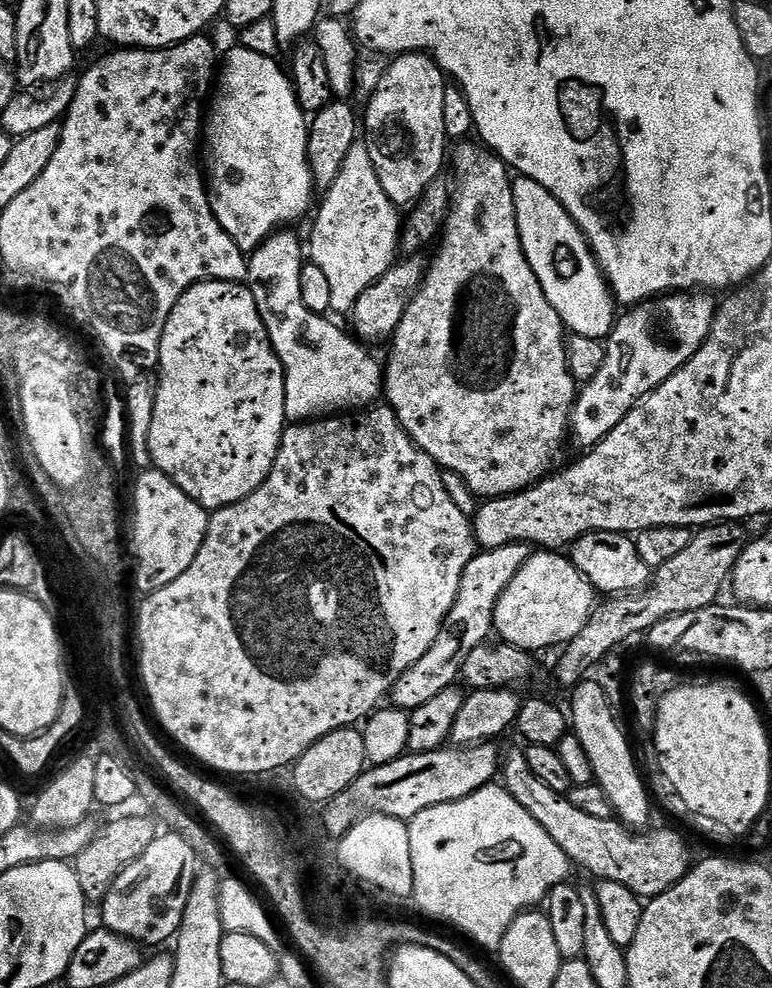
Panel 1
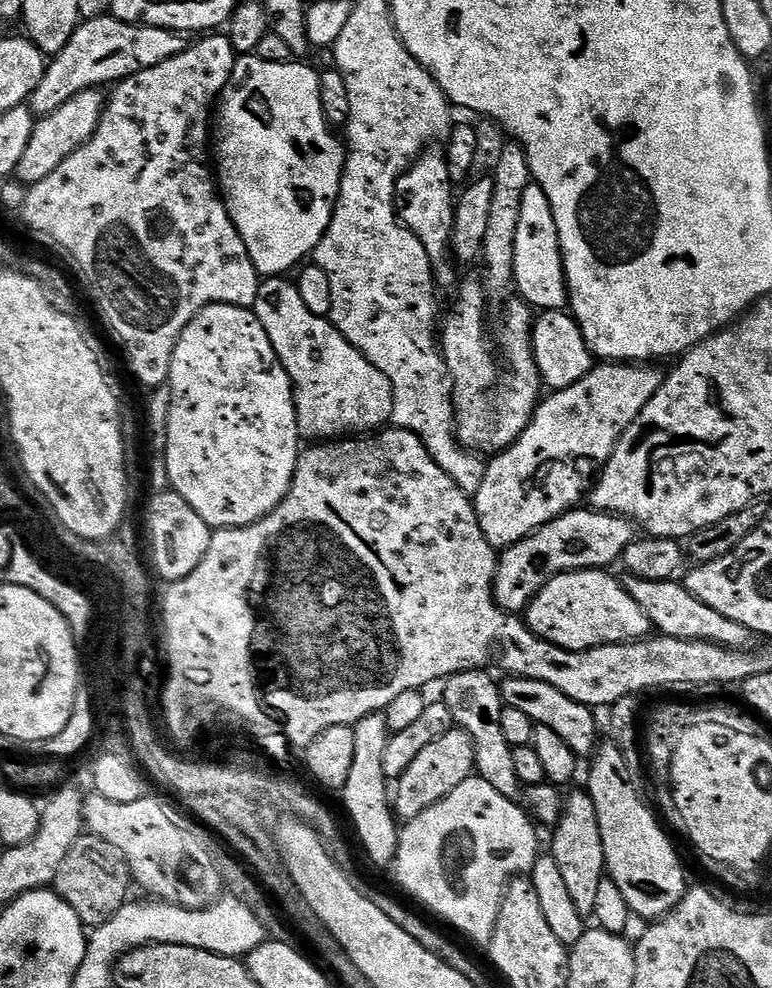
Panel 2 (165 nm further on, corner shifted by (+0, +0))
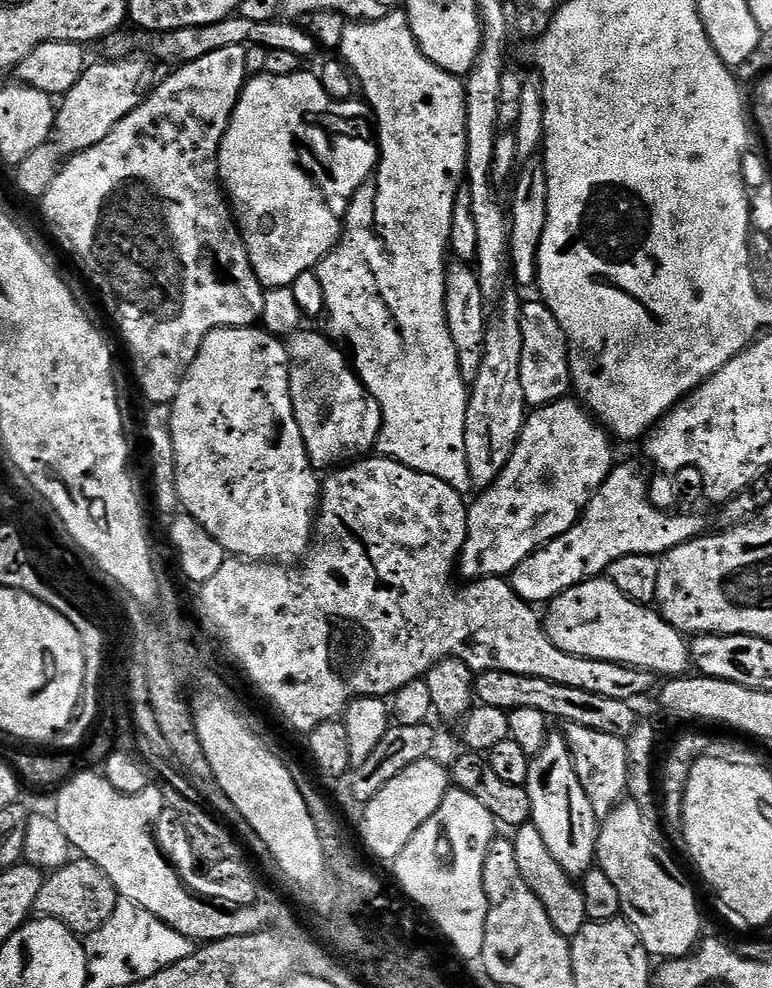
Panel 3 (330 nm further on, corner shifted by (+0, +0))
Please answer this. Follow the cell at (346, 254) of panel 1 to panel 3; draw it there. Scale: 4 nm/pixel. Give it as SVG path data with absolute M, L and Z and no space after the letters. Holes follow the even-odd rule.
M388 10L382 18L377 20L366 20L363 22L352 22L345 27L342 34L342 42L338 49L339 55L342 57L345 64L348 65L349 72L352 73L355 83L364 91L364 96L368 99L368 104L372 107L372 112L376 115L376 124L374 120L374 128L378 133L378 143L380 146L380 160L376 163L376 171L373 172L370 177L360 189L354 194L354 198L350 202L348 207L348 213L344 215L344 231L340 234L340 240L337 242L335 248L331 252L326 253L324 257L320 259L320 263L316 265L314 271L318 282L322 282L322 294L326 294L326 306L324 307L324 316L326 321L328 320L328 328L326 327L326 335L345 356L348 357L353 368L356 369L356 374L359 376L360 381L364 383L364 389L368 391L369 396L375 398L380 404L384 414L384 421L380 424L380 436L376 439L375 451L382 456L388 456L391 460L396 460L400 464L410 466L410 470L418 470L422 474L432 474L434 478L442 478L442 482L446 482L446 486L454 486L454 490L461 494L468 494L468 491L473 491L474 485L470 478L470 466L466 462L466 410L468 409L468 394L470 391L469 385L462 378L460 373L460 367L458 366L458 350L454 350L454 338L450 338L450 326L446 326L446 274L448 273L448 264L446 261L450 256L450 245L448 239L450 238L450 230L452 229L452 223L454 222L454 202L456 201L456 195L458 190L462 187L466 180L466 98L464 97L464 85L465 81L458 76L452 76L446 70L442 70L434 62L430 62L430 58L426 58L426 54L420 48L420 43L414 38L412 33L412 27L408 21L407 11L404 10Z

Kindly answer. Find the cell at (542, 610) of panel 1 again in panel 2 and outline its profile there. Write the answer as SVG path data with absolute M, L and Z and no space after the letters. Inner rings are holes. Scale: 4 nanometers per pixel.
M586 568L582 572L564 572L560 576L554 577L550 583L545 586L538 595L533 598L532 603L526 609L526 623L528 629L540 636L544 640L549 640L554 646L565 648L571 652L585 652L587 648L597 648L600 644L630 644L634 640L643 640L649 635L650 625L646 614L642 610L642 606L638 606L638 602L634 602L634 598L626 591L623 583L619 579L615 580L611 576L611 571L601 570L599 568Z

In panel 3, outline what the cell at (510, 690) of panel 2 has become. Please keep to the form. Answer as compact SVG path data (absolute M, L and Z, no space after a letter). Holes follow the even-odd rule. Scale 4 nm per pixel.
M564 724L562 735L568 743L578 782L582 782L586 798L590 798L590 806L594 806L594 814L598 818L608 818L629 795L628 745L625 737L602 734L602 730L590 730L590 726L577 724Z

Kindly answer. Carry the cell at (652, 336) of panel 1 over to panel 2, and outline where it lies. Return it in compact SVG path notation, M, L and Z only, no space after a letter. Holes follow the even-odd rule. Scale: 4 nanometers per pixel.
M600 362L593 366L590 374L586 374L586 378L574 382L574 386L553 391L551 394L545 395L543 399L537 403L536 412L533 414L532 420L526 426L523 434L508 447L507 452L493 455L491 459L487 461L488 469L486 470L486 478L482 478L482 486L478 486L478 494L474 497L476 517L482 526L482 534L486 534L486 542L490 542L492 548L503 550L512 544L518 543L519 540L526 539L527 536L531 536L532 533L537 532L542 526L549 524L554 518L558 518L566 512L573 511L573 509L579 505L576 503L578 503L583 496L585 499L586 493L594 483L594 477L603 469L604 463L612 457L612 451L616 448L616 443L620 441L624 431L631 426L634 418L638 418L638 414L644 409L646 402L650 402L650 398L654 398L654 394L662 386L665 373L663 371L659 372L656 368L659 367Z

